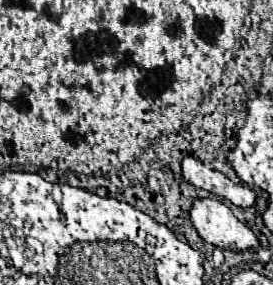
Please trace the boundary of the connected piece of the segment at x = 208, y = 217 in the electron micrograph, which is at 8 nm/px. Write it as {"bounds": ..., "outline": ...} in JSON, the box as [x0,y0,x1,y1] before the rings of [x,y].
{"bounds":[191,198,257,250],"outline":[[[199,198],[191,206],[191,222],[199,236],[217,246],[229,250],[249,250],[257,246],[257,236],[235,218],[225,202],[219,198]]]}

